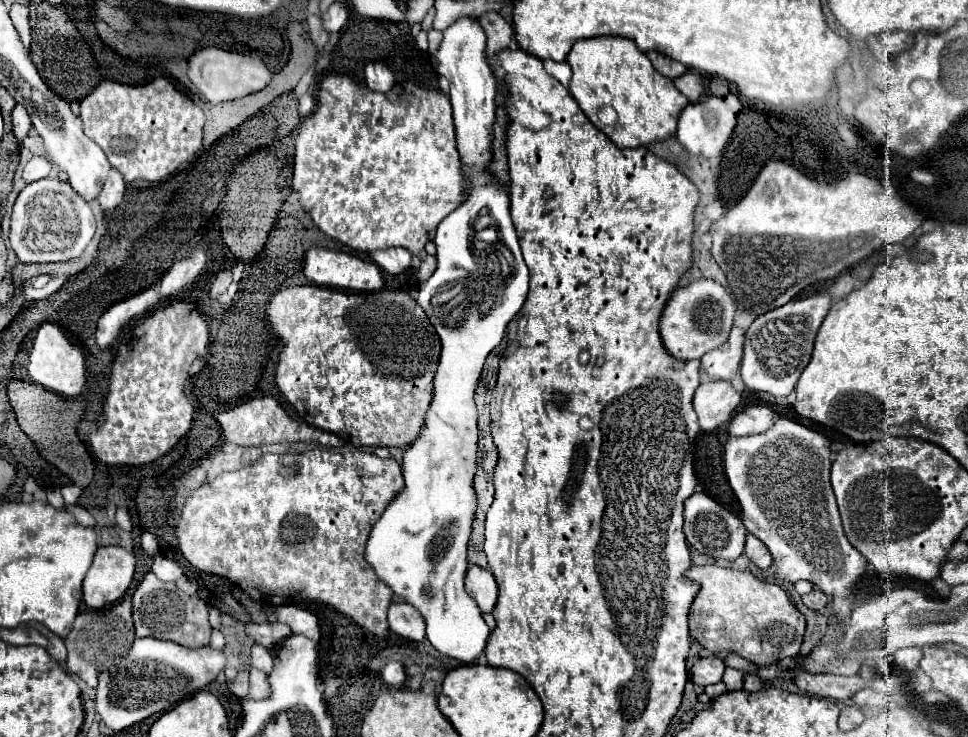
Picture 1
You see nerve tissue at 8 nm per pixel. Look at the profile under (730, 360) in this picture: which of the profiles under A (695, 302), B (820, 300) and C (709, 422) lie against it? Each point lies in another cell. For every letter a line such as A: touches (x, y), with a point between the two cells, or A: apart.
A: touches (720, 346)
B: touches (742, 354)
C: touches (719, 379)

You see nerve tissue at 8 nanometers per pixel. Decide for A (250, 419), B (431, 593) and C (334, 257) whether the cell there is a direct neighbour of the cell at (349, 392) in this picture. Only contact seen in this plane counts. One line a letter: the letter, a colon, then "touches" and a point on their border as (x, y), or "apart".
A: touches (327, 430)
B: touches (436, 366)
C: touches (352, 291)

